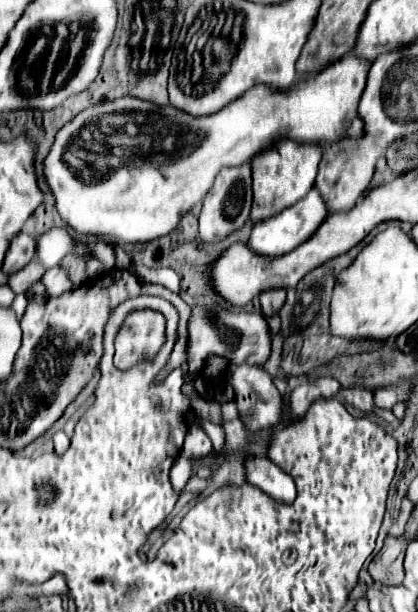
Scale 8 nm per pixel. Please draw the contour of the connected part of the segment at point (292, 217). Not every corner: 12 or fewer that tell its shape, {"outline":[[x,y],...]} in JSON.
{"outline":[[317,189],[255,223],[249,249],[287,255],[327,217]]}

